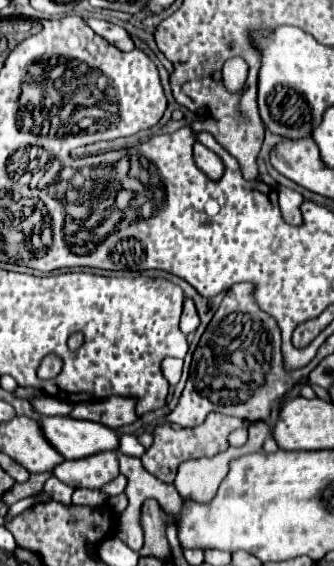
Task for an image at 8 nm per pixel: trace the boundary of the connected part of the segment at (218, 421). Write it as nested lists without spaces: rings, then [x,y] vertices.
[[[210,412],[200,426],[182,428],[178,432],[172,430],[170,426],[166,426],[166,424],[164,426],[158,426],[154,430],[154,444],[142,456],[142,464],[144,464],[144,468],[150,474],[154,474],[156,478],[160,478],[162,482],[172,482],[178,466],[184,460],[202,458],[202,456],[214,456],[218,452],[224,452],[228,448],[228,434],[232,430],[236,430],[236,428],[248,428],[248,422],[246,420],[240,420],[240,418],[234,418],[234,416],[220,414],[220,412],[214,412],[214,414]]]

